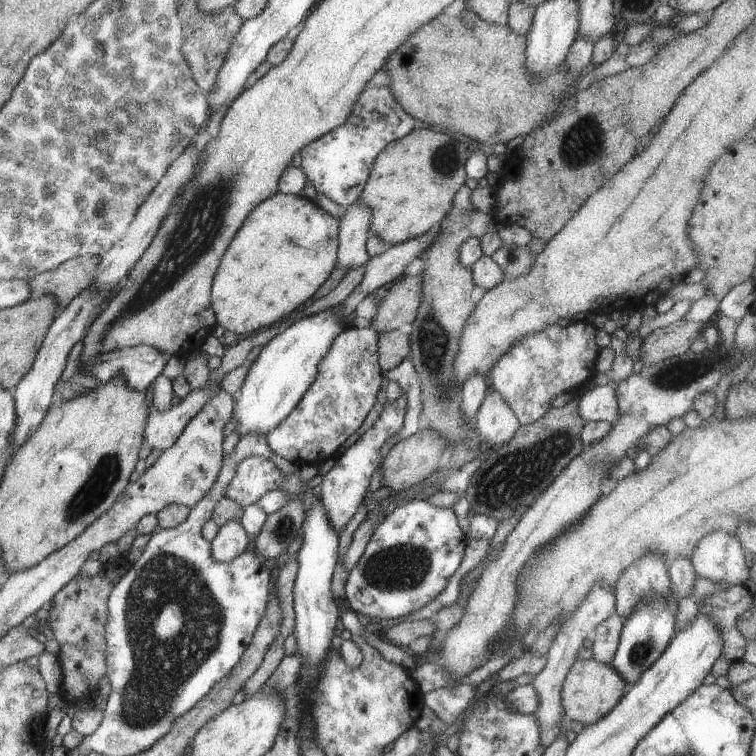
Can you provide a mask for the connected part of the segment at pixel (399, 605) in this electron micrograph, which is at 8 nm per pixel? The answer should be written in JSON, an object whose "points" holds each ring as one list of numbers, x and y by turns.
{"points":[[426,499,410,501,394,510,375,528,362,556,348,573,344,600,364,620,372,616,380,620,408,618,446,588,448,580,464,560,466,545,465,534,458,525,458,516,452,507,437,507,428,504]]}

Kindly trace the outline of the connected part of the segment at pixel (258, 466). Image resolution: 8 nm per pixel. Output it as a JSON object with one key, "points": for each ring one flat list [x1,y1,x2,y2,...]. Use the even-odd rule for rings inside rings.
{"points":[[254,455,237,466,224,495,245,509,258,502,268,491,280,489,284,480,285,475,273,458]]}

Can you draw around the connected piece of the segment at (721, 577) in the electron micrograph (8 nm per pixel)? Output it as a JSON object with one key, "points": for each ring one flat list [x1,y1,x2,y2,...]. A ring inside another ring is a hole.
{"points":[[725,531,707,534,697,544,690,561,698,577,717,585,744,585,750,578,741,542]]}

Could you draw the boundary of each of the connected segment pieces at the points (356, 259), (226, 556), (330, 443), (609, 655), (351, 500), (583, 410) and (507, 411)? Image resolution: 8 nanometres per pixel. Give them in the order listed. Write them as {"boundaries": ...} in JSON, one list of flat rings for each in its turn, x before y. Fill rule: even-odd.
{"boundaries":[[[357,201,346,215,339,219,339,245,337,248,337,264,349,270,364,265,369,260,367,240,370,235,373,212,368,205]],[[230,519,219,527,218,534,211,540,212,558,228,562,240,556,250,546,250,535,236,519]],[[346,327,335,339,328,351,317,366,314,382,306,394,296,404,294,410,282,419,266,435,271,454,286,458,292,463,301,466,324,464,328,458,333,457,338,448,362,426,368,412,376,404,376,396,382,384,384,375,378,358,379,334,372,328]],[[615,612,595,626,591,635,593,640,591,649,593,650,593,658,598,662,608,665,614,658,623,624,623,618]],[[403,394,397,401,386,402,384,410,378,416,375,424,368,428,344,453,337,456,332,469,323,476,319,486,323,507,327,512,326,516,330,526,338,534,352,520,352,516,358,512,358,508,366,497,371,476,381,464,380,448,382,448,382,444,400,432,406,414,406,400,406,396]],[[612,383,598,385,587,391,579,398,578,406,580,414,586,422,614,422,616,418,620,418,617,398,615,397]],[[490,390,475,414,475,427,485,446,499,447,518,430,518,417,509,402,498,392]]]}

